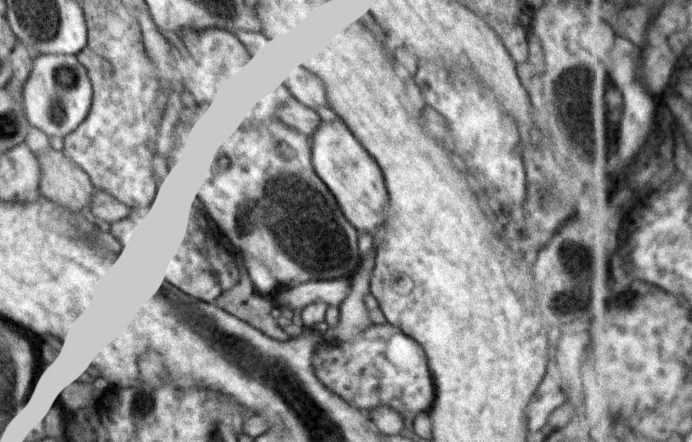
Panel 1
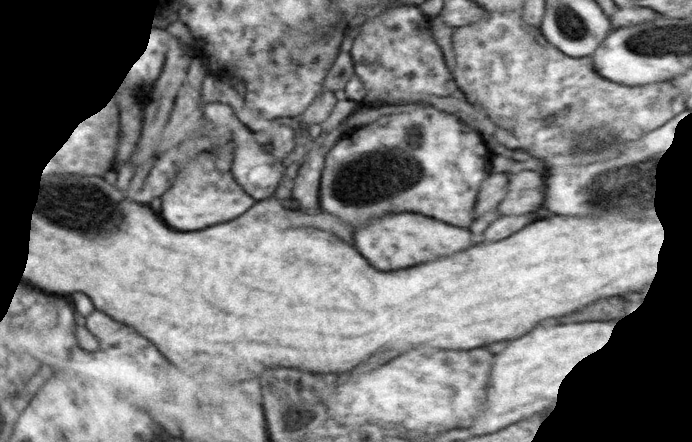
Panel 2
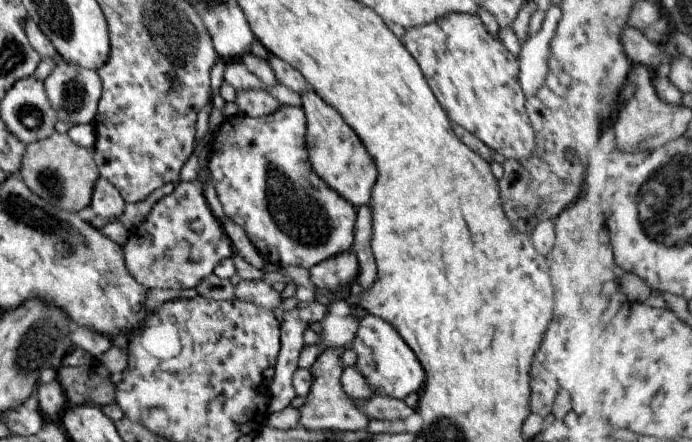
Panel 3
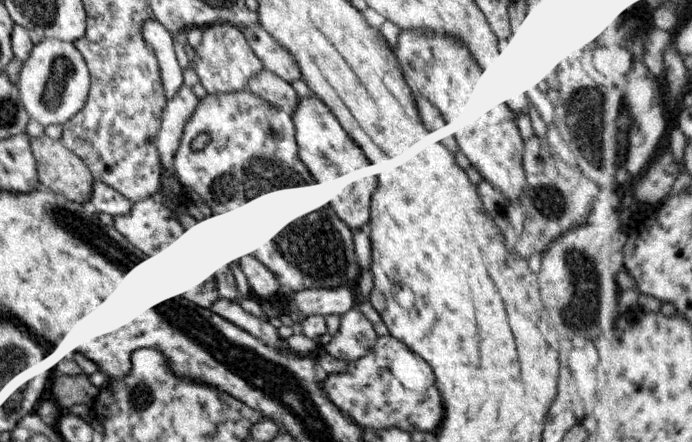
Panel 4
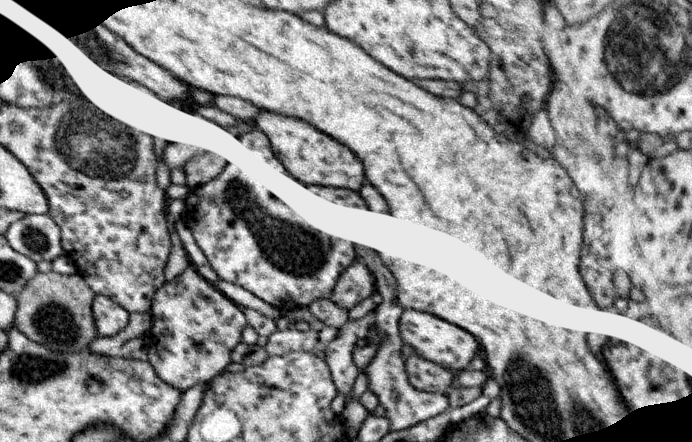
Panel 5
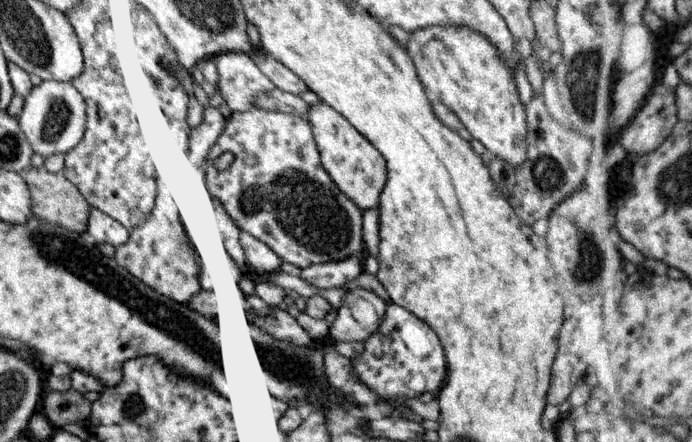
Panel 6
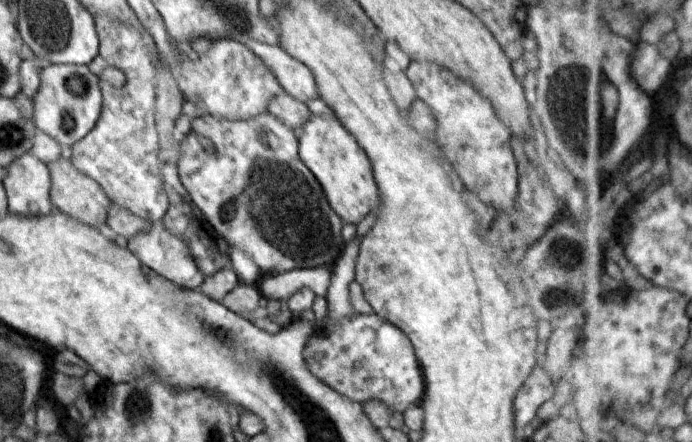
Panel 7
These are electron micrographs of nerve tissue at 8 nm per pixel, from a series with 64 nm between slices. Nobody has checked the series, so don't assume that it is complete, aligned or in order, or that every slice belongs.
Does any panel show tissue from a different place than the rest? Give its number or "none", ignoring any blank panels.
none

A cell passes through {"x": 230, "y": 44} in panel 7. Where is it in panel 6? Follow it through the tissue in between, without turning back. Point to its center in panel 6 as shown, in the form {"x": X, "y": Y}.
{"x": 239, "y": 77}

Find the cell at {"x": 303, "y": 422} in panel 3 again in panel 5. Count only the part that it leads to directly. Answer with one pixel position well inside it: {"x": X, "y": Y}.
{"x": 406, "y": 408}

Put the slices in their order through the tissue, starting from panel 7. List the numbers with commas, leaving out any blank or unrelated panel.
7, 1, 4, 6, 2, 3, 5

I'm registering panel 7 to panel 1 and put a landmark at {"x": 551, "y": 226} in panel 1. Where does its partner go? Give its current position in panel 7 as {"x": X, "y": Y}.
{"x": 543, "y": 220}

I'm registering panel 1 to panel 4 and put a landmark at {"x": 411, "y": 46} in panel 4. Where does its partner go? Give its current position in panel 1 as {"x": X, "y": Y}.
{"x": 428, "y": 66}

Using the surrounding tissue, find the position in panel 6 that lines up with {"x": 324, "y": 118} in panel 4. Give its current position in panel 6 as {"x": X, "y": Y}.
{"x": 337, "y": 122}

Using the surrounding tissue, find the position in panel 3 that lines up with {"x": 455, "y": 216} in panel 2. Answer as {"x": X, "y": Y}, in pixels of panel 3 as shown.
{"x": 296, "y": 124}

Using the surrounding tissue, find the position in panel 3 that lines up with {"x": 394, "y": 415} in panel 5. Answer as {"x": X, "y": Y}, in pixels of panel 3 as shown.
{"x": 317, "y": 411}

